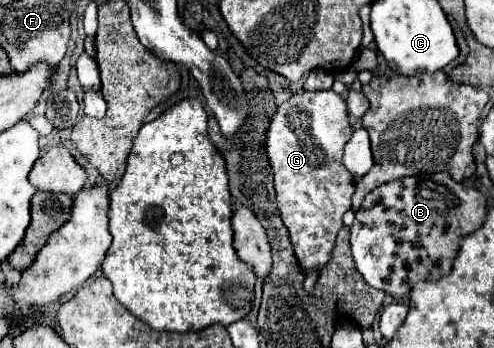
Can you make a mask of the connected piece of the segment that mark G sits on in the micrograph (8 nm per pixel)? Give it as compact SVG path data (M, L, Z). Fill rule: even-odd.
M332 89L298 91L276 109L272 121L268 123L268 137L264 149L268 153L268 161L274 175L276 207L290 233L294 257L298 259L298 267L302 269L304 275L312 273L314 269L322 269L332 259L336 235L344 225L342 215L352 207L352 193L356 179L342 163L344 145L350 141L350 137L352 137L352 125L348 121L346 101Z

